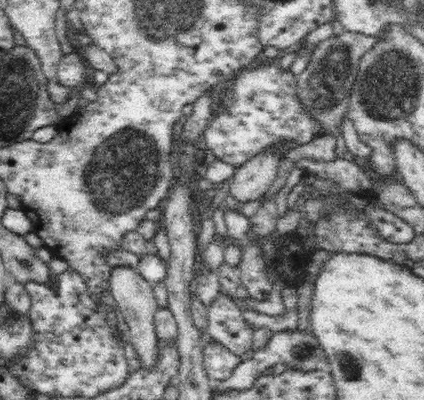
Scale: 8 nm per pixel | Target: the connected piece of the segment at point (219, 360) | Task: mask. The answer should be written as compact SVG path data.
M218 341L205 344L203 349L203 366L207 376L213 381L227 380L243 361L232 354Z

